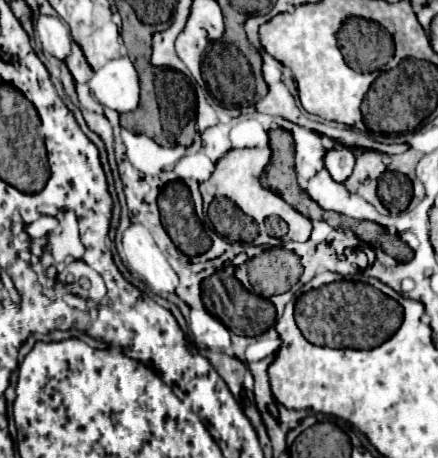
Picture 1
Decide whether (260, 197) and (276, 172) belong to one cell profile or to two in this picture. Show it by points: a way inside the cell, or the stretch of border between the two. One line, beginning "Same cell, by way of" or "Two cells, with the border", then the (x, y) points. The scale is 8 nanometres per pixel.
Two cells, with the border (263, 173), (264, 186), (279, 194), (294, 210), (297, 210), (311, 221)

